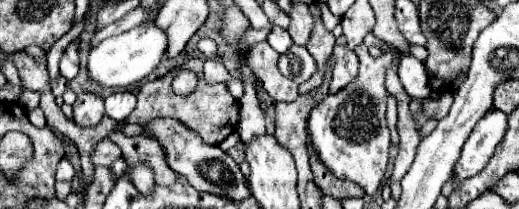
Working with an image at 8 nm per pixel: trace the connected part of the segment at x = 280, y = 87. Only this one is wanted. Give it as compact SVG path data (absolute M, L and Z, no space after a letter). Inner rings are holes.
M260 42L252 48L246 48L246 60L258 76L258 82L264 84L266 94L274 102L292 102L298 98L298 84L294 80L288 80L276 68L278 58L280 54L274 48L270 48L268 42Z

